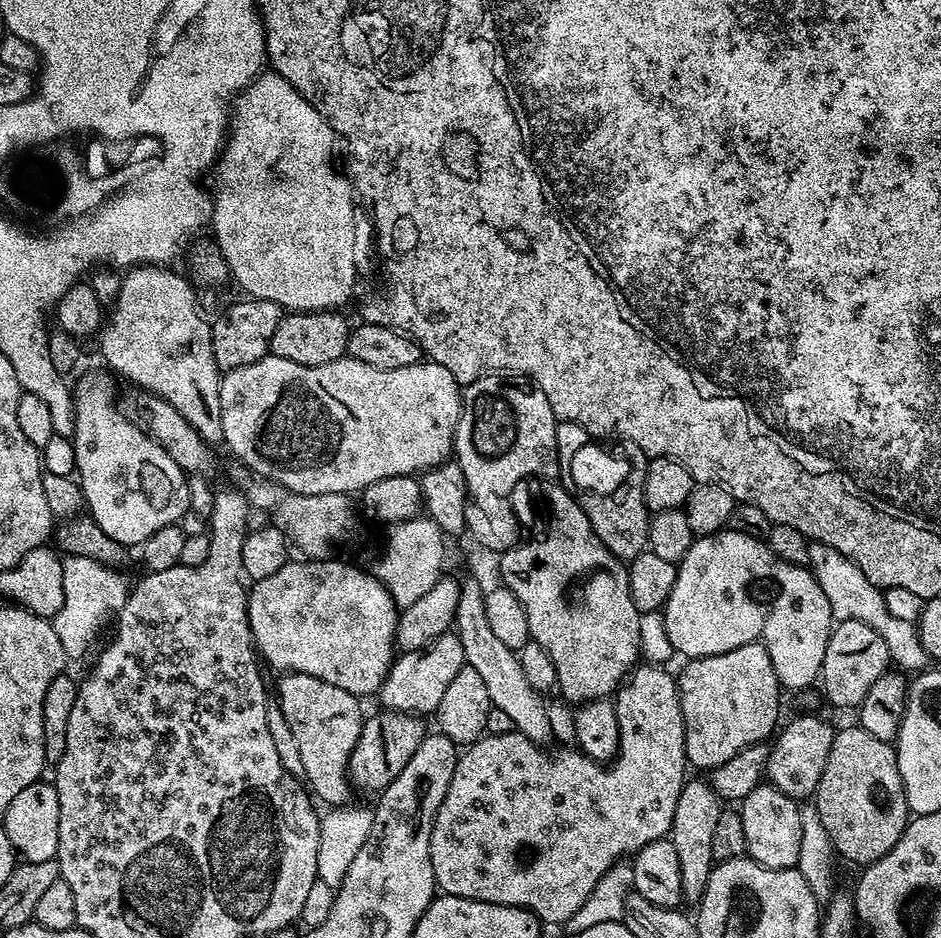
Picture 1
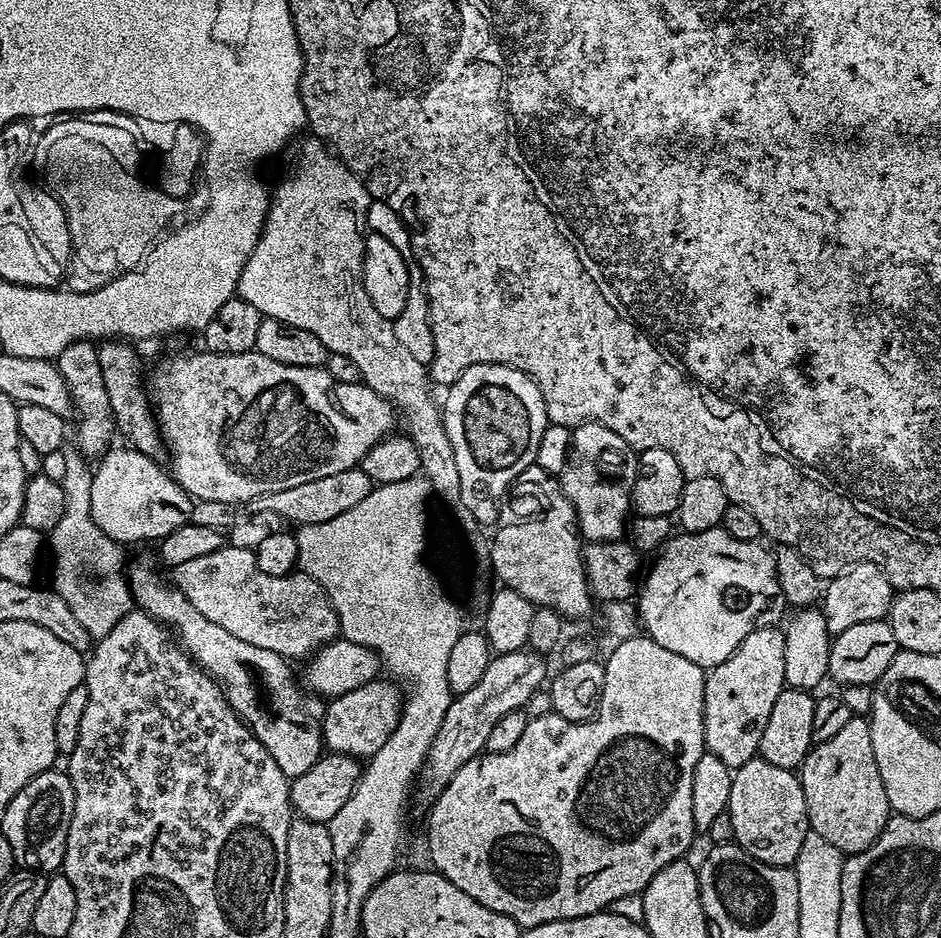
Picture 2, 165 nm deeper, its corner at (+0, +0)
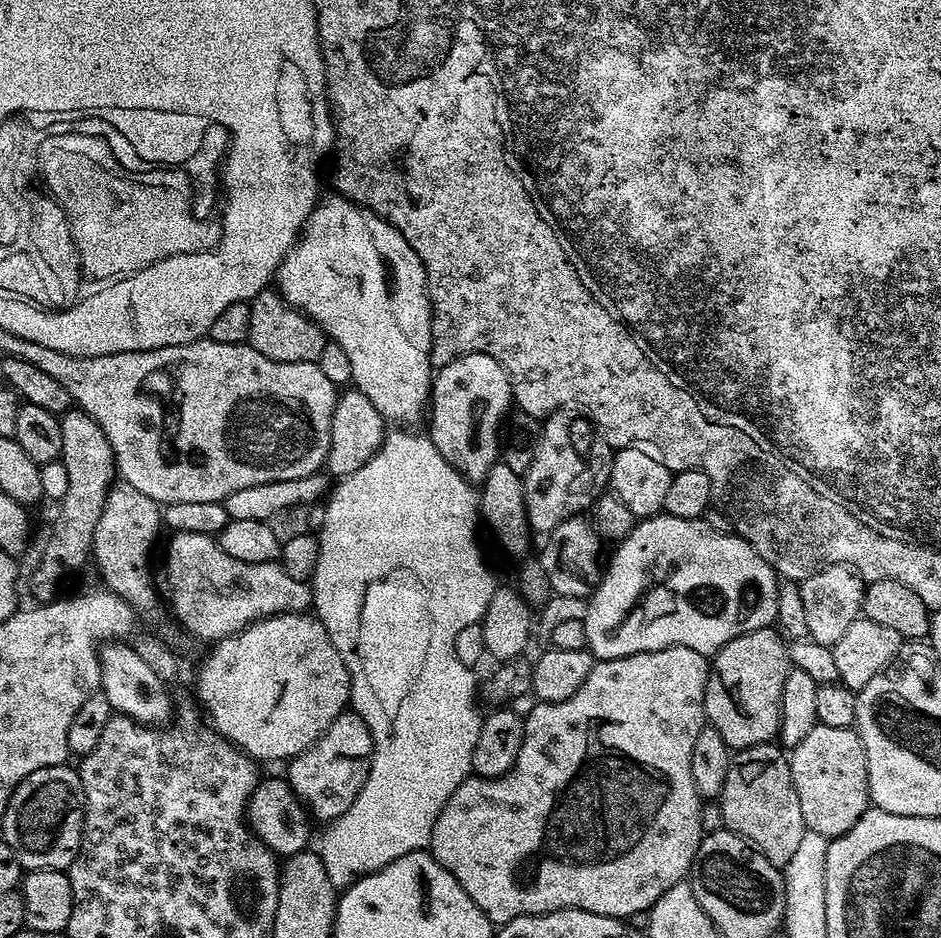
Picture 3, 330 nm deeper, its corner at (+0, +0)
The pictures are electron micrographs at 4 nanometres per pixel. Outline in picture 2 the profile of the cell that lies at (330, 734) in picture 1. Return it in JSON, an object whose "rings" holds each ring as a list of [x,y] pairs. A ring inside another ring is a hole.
{"rings":[[[140,556],[131,561],[127,569],[128,588],[135,607],[148,616],[155,616],[159,623],[174,630],[175,639],[181,648],[219,683],[228,705],[248,725],[258,742],[270,750],[270,758],[278,762],[278,770],[289,778],[306,774],[310,766],[322,755],[322,721],[325,701],[309,690],[299,679],[292,677],[292,668],[285,657],[274,650],[262,650],[250,642],[242,642],[210,622],[180,592],[179,587],[168,585],[168,580],[159,572],[157,561]]]}

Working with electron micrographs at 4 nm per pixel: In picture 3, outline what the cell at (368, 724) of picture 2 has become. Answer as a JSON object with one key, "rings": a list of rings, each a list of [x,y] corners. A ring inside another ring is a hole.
{"rings":[[[345,710],[318,737],[311,748],[287,761],[286,779],[296,799],[310,813],[311,819],[337,820],[358,798],[372,765],[372,735],[356,712]]]}

